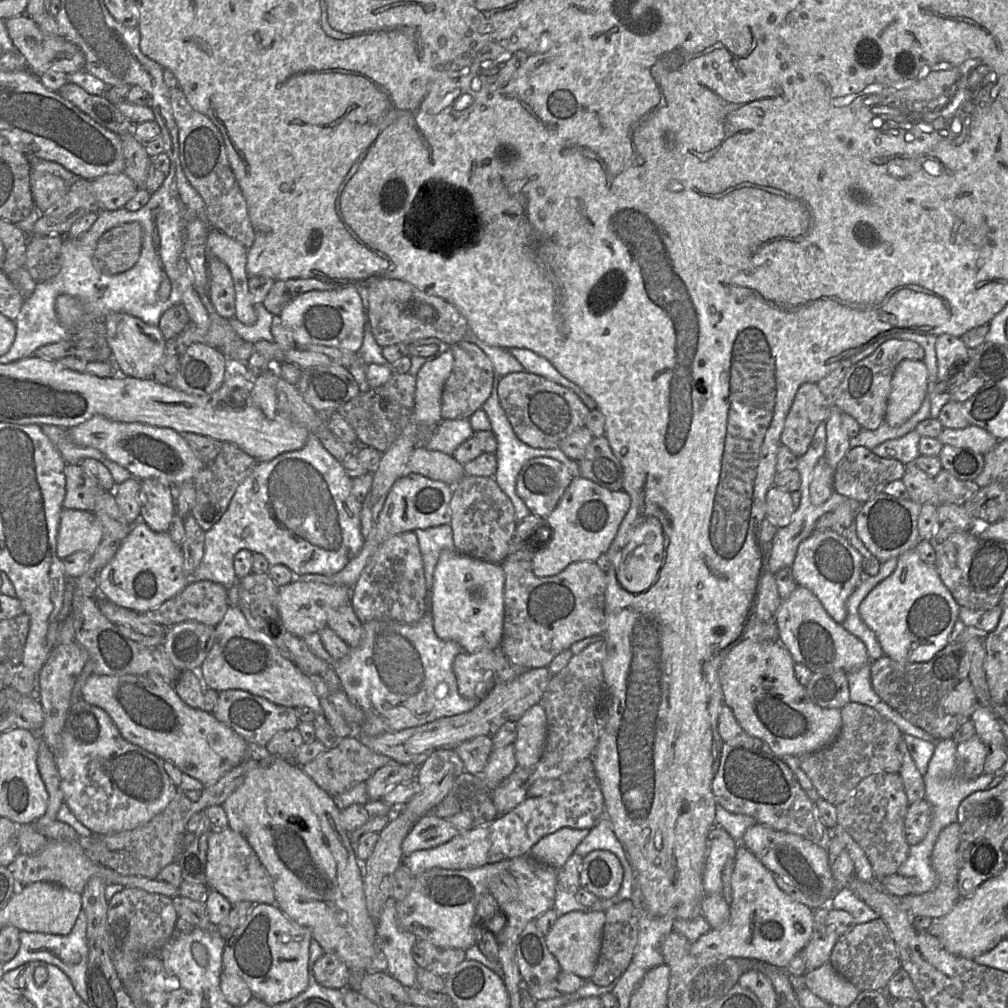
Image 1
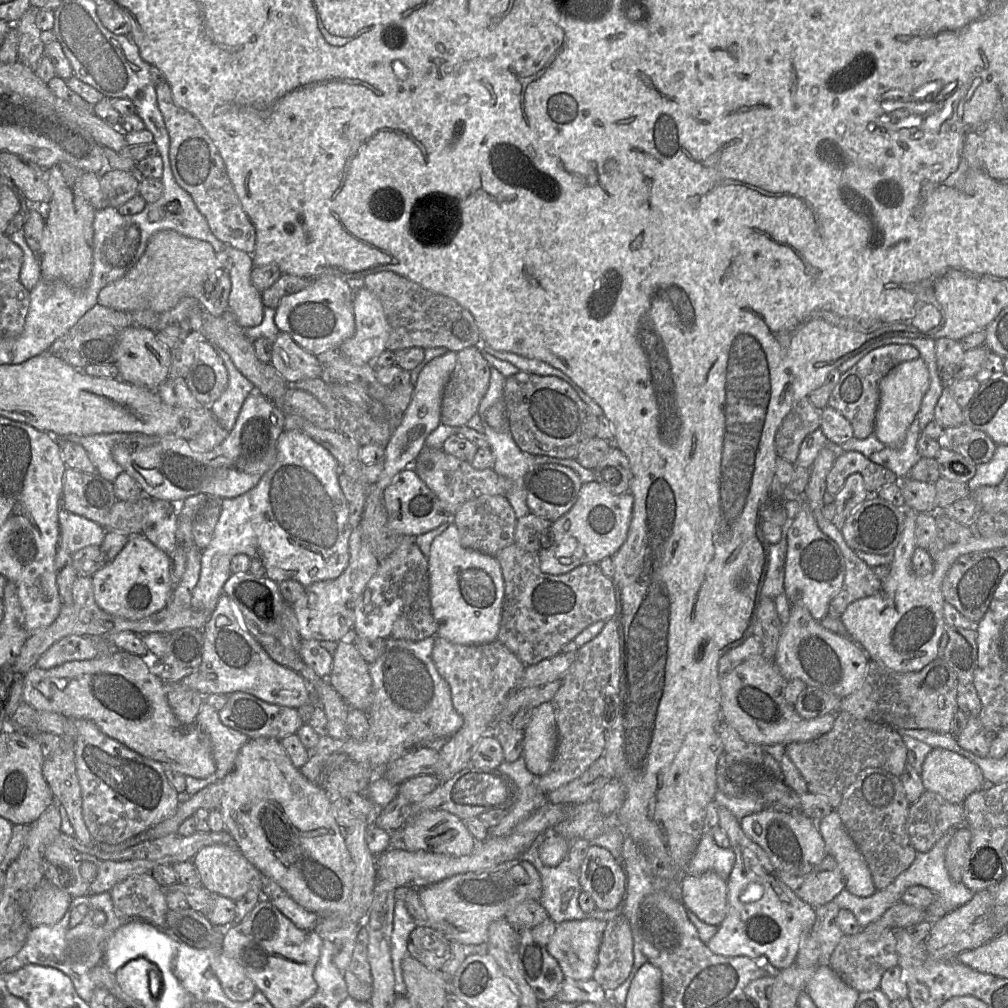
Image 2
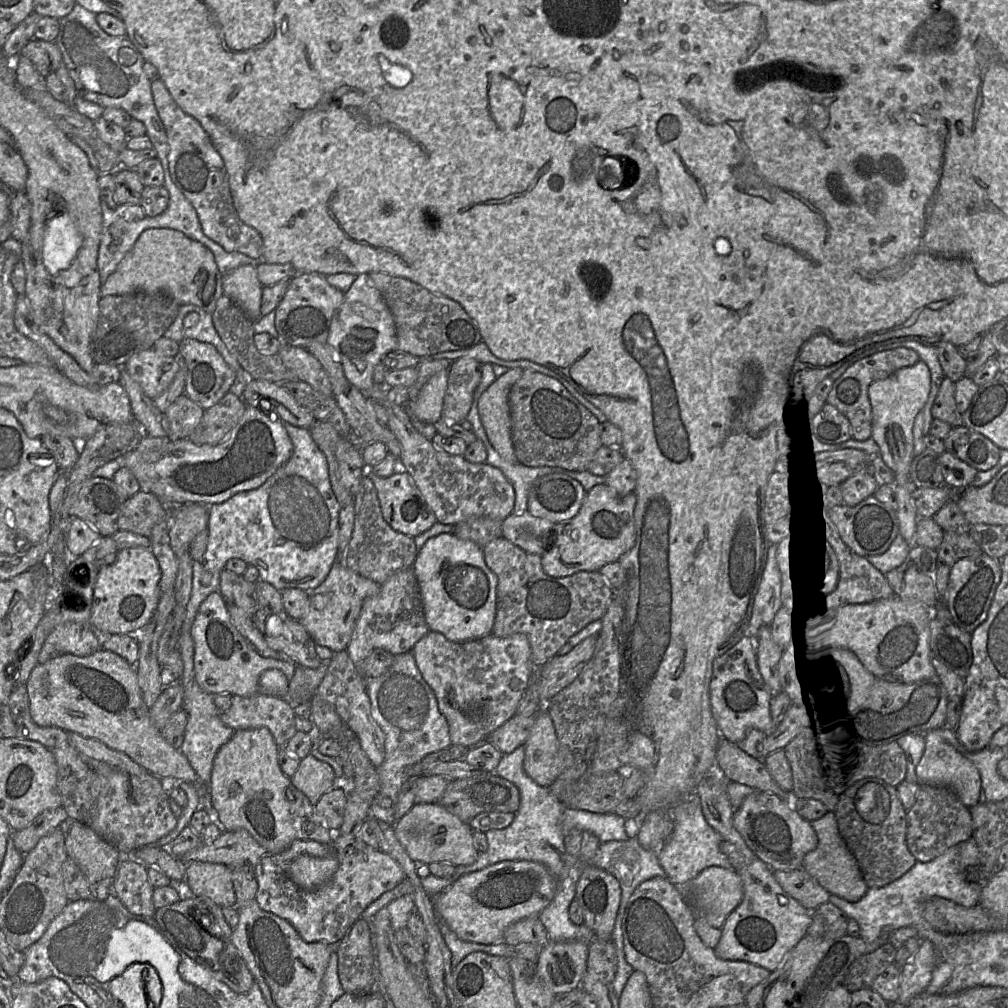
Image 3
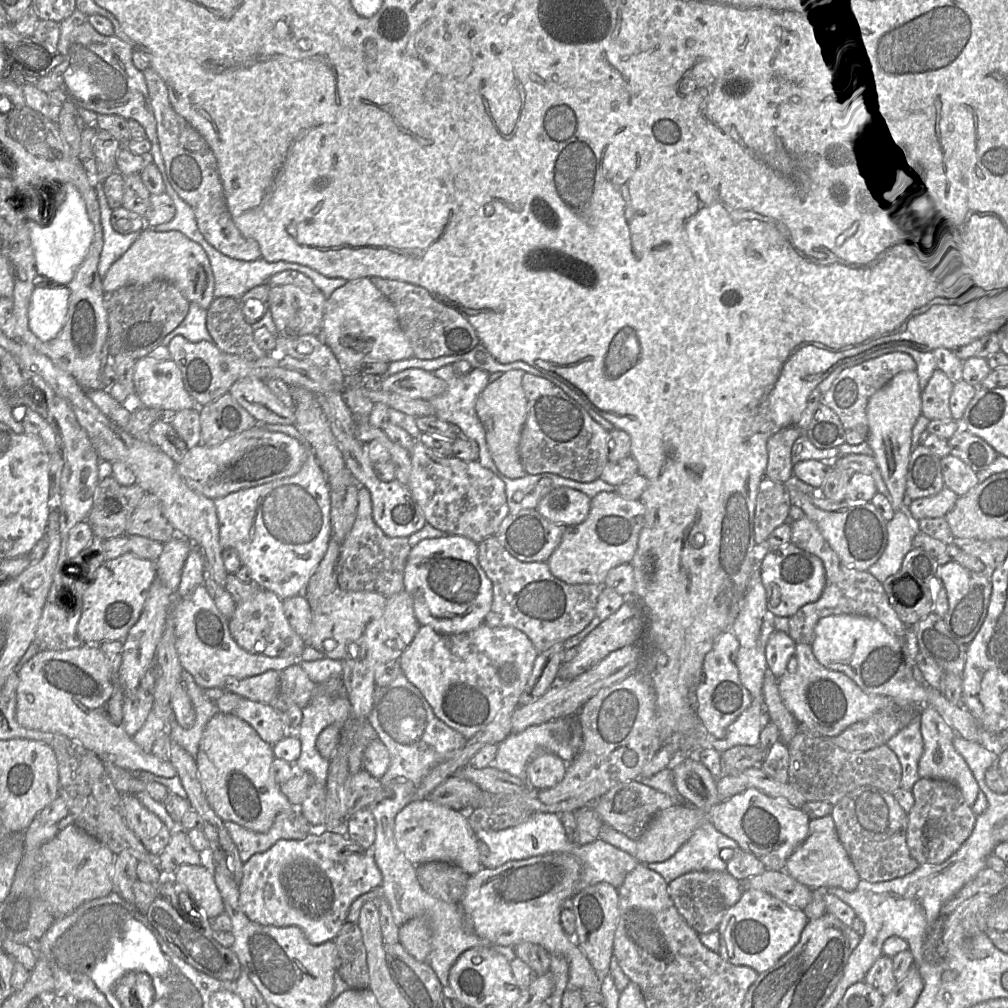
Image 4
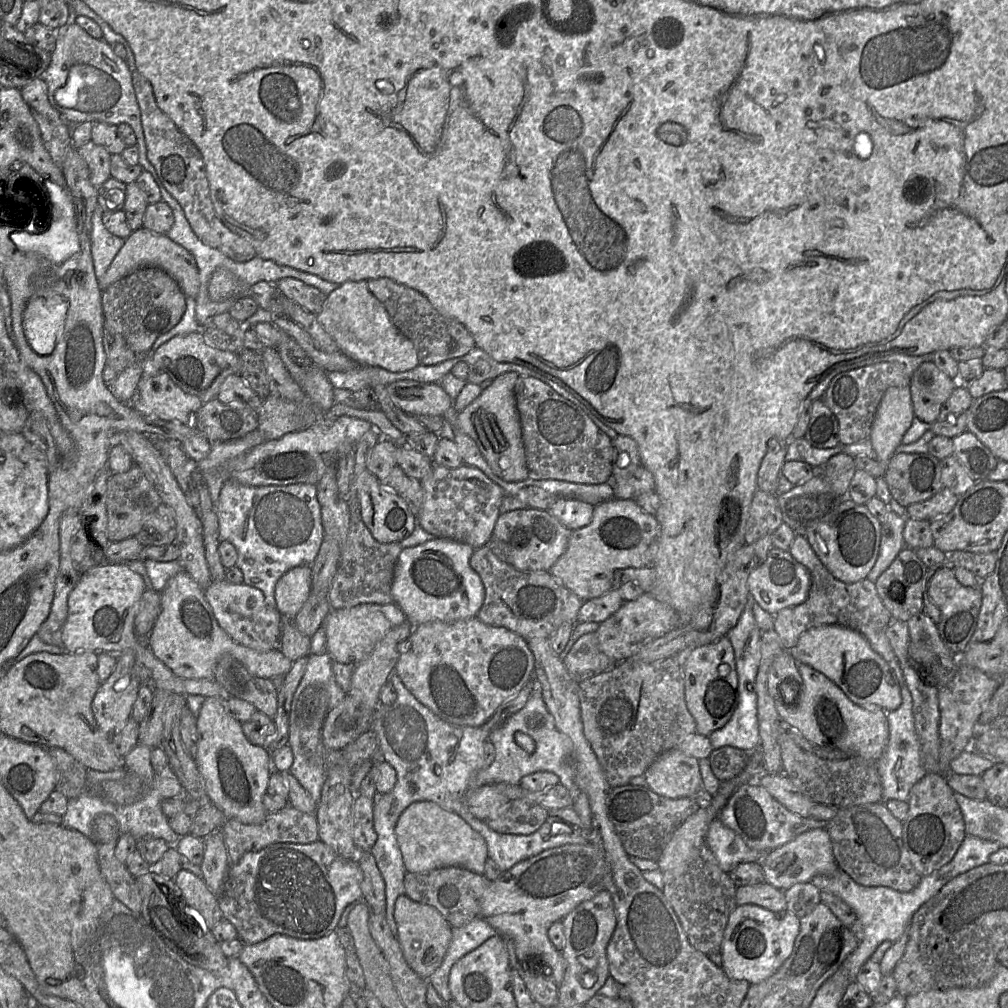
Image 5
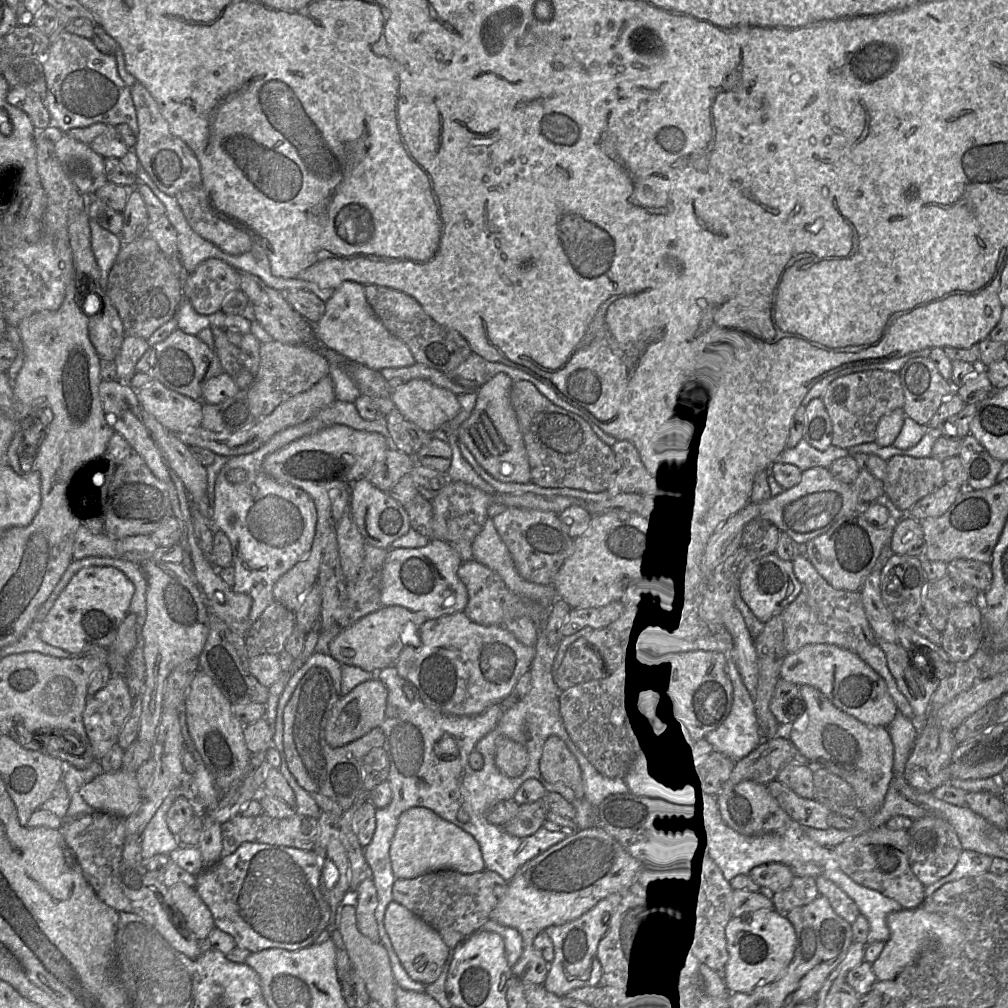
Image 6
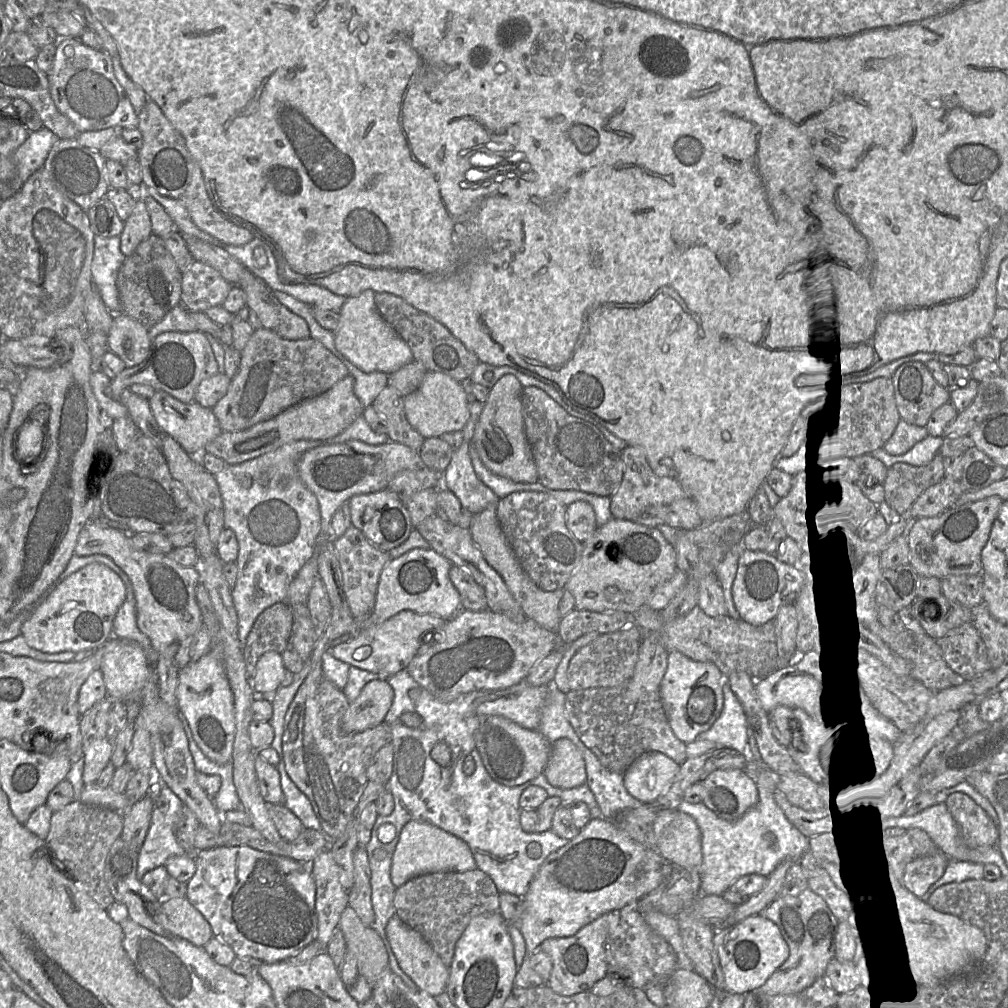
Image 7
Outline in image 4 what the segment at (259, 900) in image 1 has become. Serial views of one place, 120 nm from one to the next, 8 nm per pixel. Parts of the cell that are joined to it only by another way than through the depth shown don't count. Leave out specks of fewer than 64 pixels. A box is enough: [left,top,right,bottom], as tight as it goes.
[173,864,224,920]

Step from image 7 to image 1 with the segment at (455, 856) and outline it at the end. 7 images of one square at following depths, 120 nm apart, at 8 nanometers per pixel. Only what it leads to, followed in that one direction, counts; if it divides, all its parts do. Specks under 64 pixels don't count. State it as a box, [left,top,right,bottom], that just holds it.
[402,813,459,856]

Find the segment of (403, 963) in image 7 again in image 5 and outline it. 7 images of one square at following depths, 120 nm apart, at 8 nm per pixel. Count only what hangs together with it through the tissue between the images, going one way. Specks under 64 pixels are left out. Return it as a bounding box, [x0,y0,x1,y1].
[393,895,452,980]

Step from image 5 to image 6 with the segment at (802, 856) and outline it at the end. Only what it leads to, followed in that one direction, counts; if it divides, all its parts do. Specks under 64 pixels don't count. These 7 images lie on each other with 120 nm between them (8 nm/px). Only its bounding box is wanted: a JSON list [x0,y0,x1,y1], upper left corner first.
[748,862,795,892]

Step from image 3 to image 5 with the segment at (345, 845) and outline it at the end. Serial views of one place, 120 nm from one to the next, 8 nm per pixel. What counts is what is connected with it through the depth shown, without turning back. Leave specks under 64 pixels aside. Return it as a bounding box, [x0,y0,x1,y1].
[218,840,363,945]

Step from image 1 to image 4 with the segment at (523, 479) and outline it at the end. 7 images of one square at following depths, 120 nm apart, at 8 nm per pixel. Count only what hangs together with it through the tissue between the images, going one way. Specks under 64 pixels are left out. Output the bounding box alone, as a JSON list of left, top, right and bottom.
[535,487,590,526]

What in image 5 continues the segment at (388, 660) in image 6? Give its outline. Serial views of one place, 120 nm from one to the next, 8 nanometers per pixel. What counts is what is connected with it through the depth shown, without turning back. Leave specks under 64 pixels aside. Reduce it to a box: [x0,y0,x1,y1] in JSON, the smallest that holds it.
[322,603,406,664]

